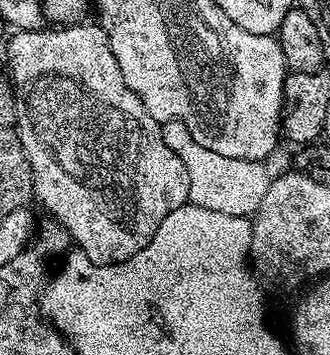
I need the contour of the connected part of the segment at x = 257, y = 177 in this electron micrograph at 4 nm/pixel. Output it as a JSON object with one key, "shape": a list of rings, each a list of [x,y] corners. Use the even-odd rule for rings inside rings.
{"shape":[[[177,119],[163,124],[162,130],[166,145],[170,145],[170,149],[174,149],[178,157],[182,157],[182,165],[186,165],[186,173],[190,177],[188,202],[202,209],[214,209],[214,213],[255,216],[270,182],[270,174],[268,175],[261,160],[222,157],[222,153],[214,153],[194,141],[186,125],[179,123]]]}

